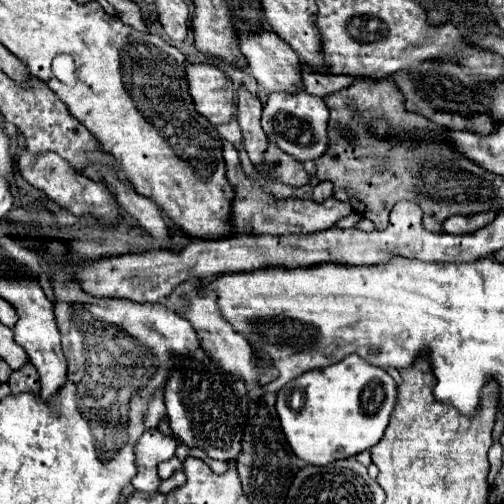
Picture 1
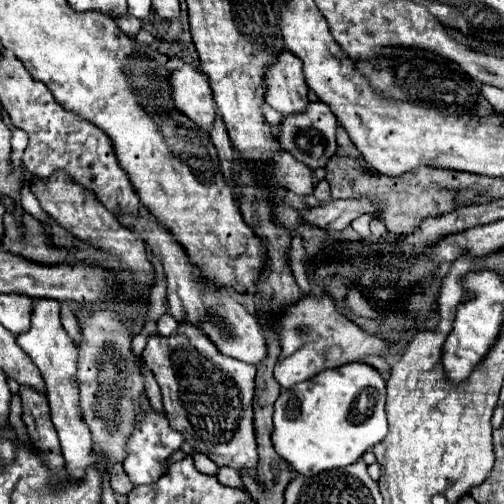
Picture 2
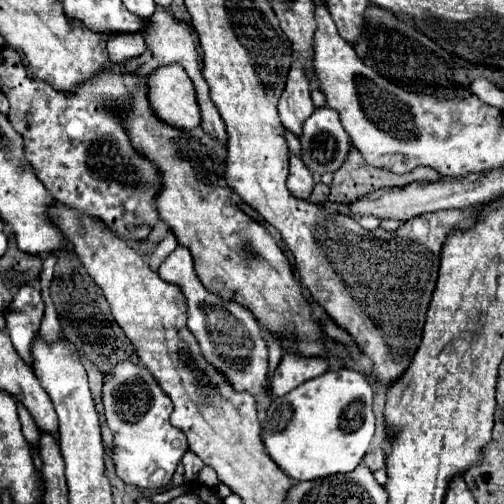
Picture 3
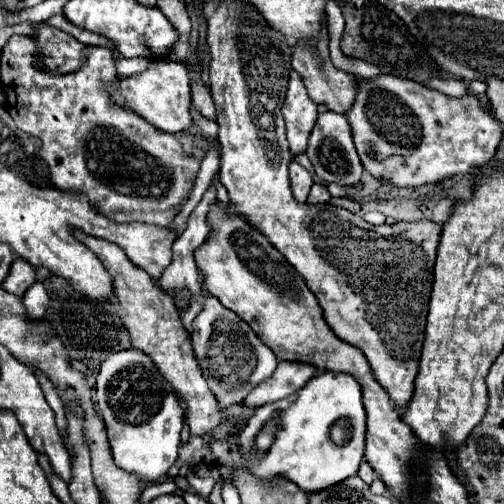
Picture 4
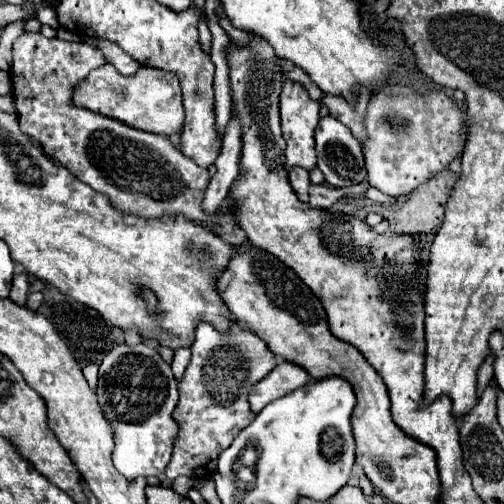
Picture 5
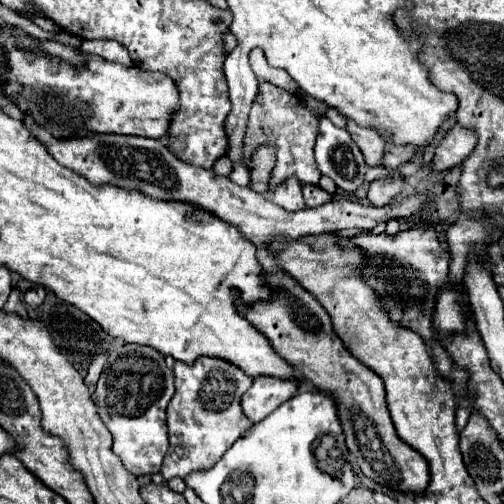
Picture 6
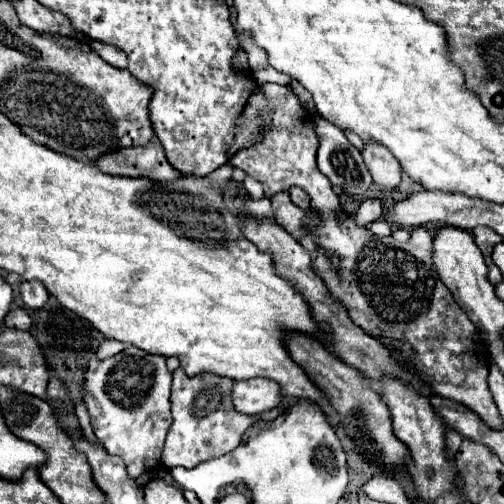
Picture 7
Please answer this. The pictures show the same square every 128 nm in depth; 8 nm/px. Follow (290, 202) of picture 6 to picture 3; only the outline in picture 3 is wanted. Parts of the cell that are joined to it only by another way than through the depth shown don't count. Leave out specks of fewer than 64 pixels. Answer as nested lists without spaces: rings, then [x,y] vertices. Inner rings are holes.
[[[290,156],[290,176],[288,176],[288,190],[292,196],[300,200],[308,200],[314,188],[314,176],[304,166],[304,162],[298,156]]]

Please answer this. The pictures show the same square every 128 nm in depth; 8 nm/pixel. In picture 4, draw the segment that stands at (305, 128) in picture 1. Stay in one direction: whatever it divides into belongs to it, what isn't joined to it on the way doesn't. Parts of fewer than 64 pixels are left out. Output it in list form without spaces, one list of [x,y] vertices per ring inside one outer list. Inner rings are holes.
[[[324,112],[318,116],[318,122],[312,130],[312,136],[310,136],[310,146],[306,150],[314,170],[316,170],[316,176],[330,184],[340,184],[340,186],[348,186],[348,184],[358,184],[362,174],[364,174],[364,168],[362,168],[362,162],[358,158],[358,152],[354,148],[354,142],[352,142],[352,132],[350,132],[350,124],[344,116],[336,116],[336,112]]]

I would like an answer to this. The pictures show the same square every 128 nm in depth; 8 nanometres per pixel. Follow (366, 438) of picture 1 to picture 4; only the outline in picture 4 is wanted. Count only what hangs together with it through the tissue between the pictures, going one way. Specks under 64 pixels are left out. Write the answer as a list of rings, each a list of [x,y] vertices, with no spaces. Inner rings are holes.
[[[320,372],[288,398],[260,406],[240,432],[240,452],[258,480],[280,476],[312,494],[336,486],[358,472],[364,458],[364,436],[366,412],[362,406],[362,388],[356,378],[350,374]],[[270,420],[276,422],[274,442],[268,452],[260,454],[254,450],[254,438]]]

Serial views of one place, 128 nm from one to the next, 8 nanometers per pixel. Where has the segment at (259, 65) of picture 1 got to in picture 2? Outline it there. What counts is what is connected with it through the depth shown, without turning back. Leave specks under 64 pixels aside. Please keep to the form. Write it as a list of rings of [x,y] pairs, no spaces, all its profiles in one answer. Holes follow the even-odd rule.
[[[282,52],[274,68],[264,78],[266,102],[282,116],[304,112],[308,106],[308,84],[302,74],[302,62],[292,52]]]

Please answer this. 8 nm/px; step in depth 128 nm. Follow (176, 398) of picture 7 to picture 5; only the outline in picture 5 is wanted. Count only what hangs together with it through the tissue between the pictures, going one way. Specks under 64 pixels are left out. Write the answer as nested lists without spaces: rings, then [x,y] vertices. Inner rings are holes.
[[[202,322],[196,328],[196,340],[192,346],[192,358],[188,368],[184,370],[184,376],[178,384],[180,400],[178,406],[172,412],[172,418],[178,424],[178,436],[174,440],[174,452],[166,466],[166,478],[174,480],[178,476],[196,476],[198,468],[206,468],[208,472],[216,470],[216,458],[220,452],[224,452],[232,440],[242,432],[256,414],[248,408],[248,392],[250,388],[260,382],[272,368],[276,366],[276,356],[266,348],[266,344],[252,332],[242,330],[238,324],[232,324],[228,334],[220,334],[210,328],[210,324]]]

